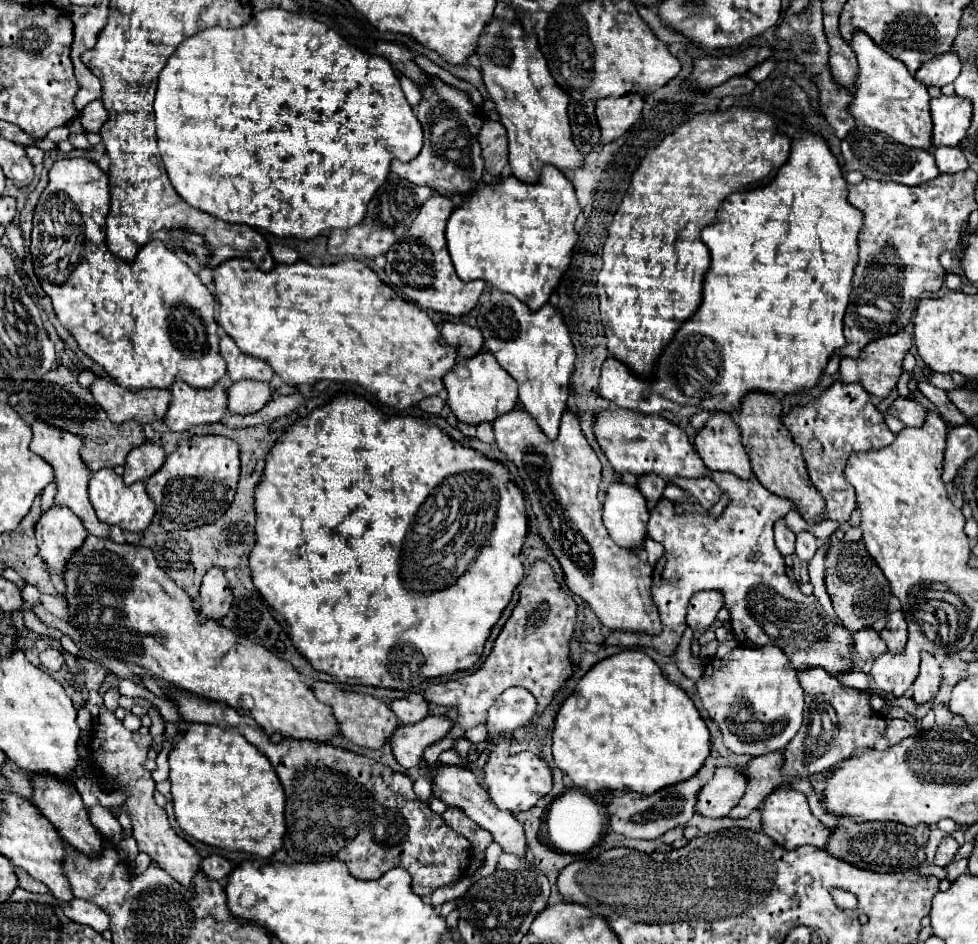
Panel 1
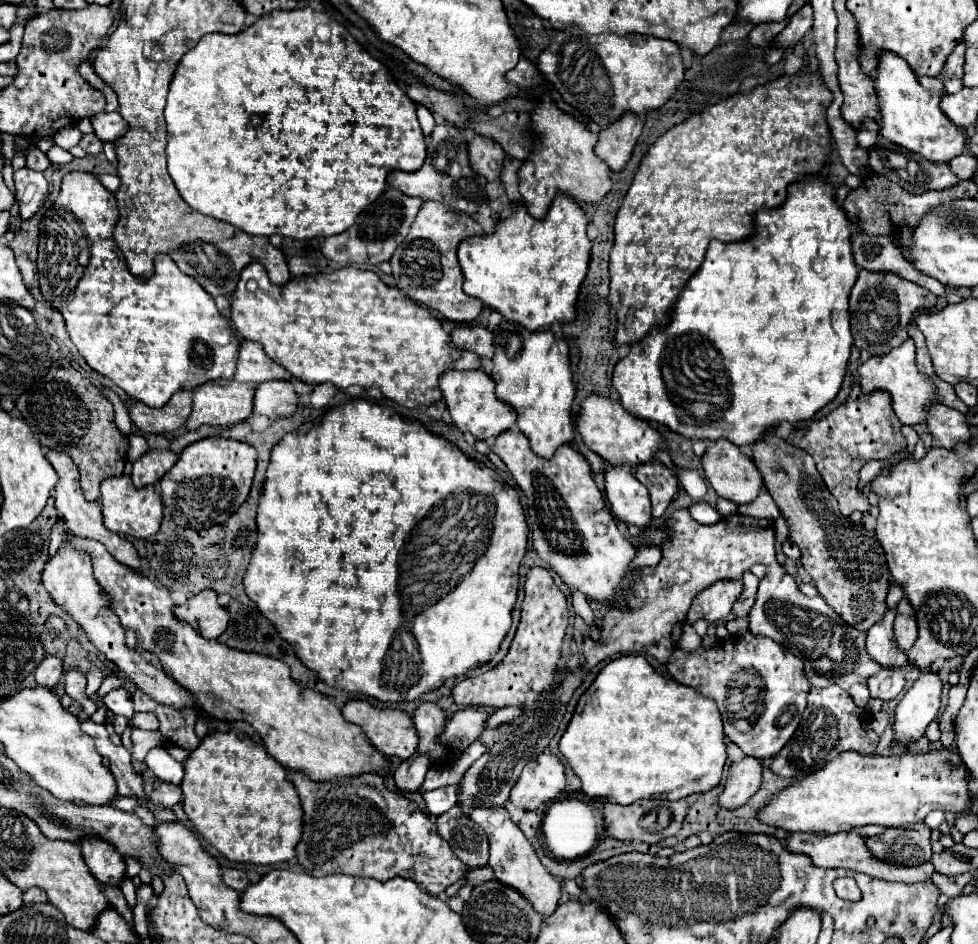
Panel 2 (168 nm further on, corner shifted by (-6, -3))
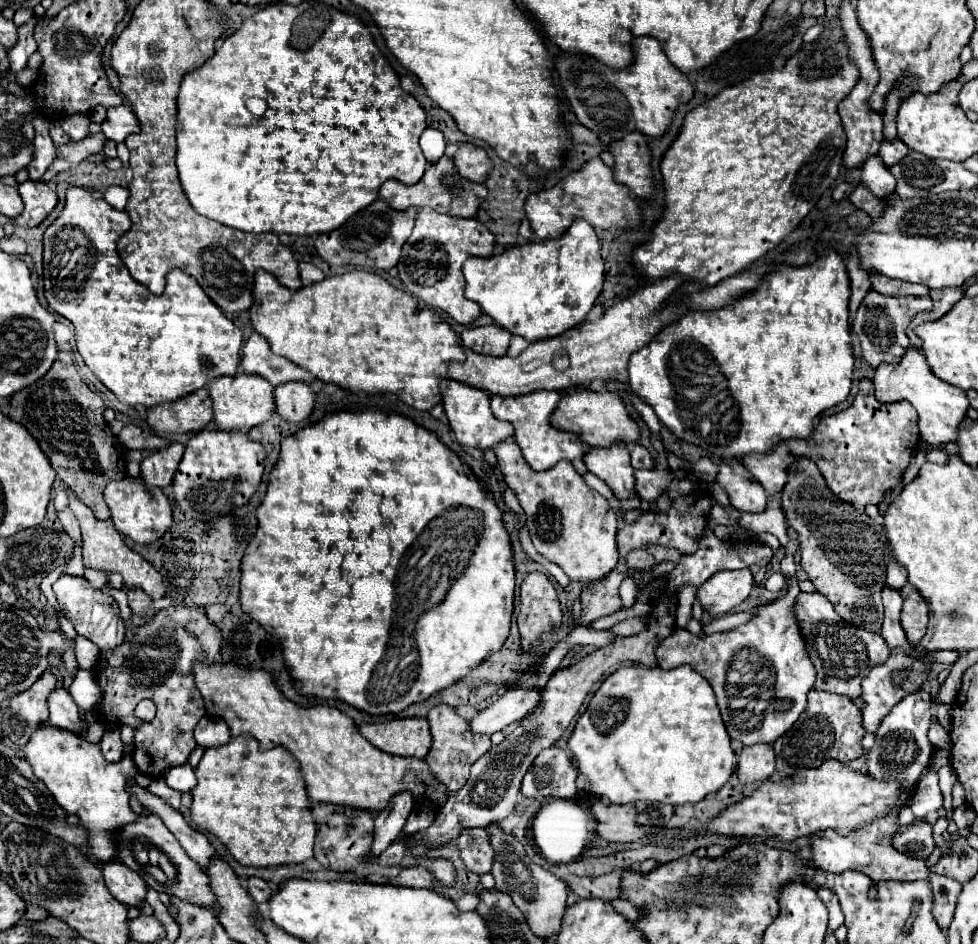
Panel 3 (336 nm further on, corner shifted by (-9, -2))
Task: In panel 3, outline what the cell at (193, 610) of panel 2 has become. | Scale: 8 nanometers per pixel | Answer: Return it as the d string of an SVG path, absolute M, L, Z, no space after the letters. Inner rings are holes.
M171 605L167 609L157 611L157 615L151 621L147 621L143 627L129 627L121 649L101 651L99 663L93 669L93 675L99 681L103 695L105 695L105 699L101 701L97 719L103 721L103 717L105 717L109 727L115 727L117 723L125 723L135 729L133 759L135 759L139 771L145 767L147 775L157 777L163 771L167 771L169 767L185 763L189 753L197 747L193 731L195 731L195 725L199 723L199 719L205 715L205 705L203 705L203 697L197 691L195 681L193 681L193 677L189 677L189 673L191 673L193 661L197 661L197 659L199 661L215 661L219 647L221 647L221 631L207 617L207 611L203 607ZM141 699L153 699L153 703L157 705L157 715L149 723L137 719L137 715L135 715L135 707Z

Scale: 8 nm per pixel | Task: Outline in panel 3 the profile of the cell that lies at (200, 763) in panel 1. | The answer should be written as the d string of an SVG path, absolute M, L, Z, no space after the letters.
M245 735L229 739L221 747L205 749L203 759L195 767L197 785L193 791L191 819L203 831L213 833L229 849L229 853L241 863L251 867L273 867L287 863L303 863L313 857L313 839L315 839L315 821L309 813L309 797L305 783L299 775L297 759L285 747L273 747L263 751L255 739L247 737L245 753Z

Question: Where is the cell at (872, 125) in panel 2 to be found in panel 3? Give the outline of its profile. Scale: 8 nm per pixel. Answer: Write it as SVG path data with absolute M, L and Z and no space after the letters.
M881 139L879 141L879 157L891 167L893 163L901 161L907 155L907 147L901 139Z

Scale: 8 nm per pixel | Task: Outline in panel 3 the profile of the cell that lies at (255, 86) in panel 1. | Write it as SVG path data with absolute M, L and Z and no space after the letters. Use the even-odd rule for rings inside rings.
M271 3L257 11L251 19L245 19L243 25L229 35L223 45L209 57L201 67L195 71L185 73L177 97L177 169L181 187L193 205L197 213L203 217L209 217L213 221L219 221L229 227L237 227L247 233L289 233L289 235L313 235L313 233L329 233L337 227L341 227L351 215L361 211L361 207L367 207L373 203L379 195L379 187L387 179L399 179L407 185L417 183L425 169L427 159L419 147L419 137L425 123L425 111L417 103L415 97L405 93L399 85L399 79L391 65L385 61L385 57L375 47L367 27L357 17L339 13L327 3L305 3L305 5L287 5L287 3ZM259 97L267 103L267 111L263 117L255 117L245 107L247 99Z

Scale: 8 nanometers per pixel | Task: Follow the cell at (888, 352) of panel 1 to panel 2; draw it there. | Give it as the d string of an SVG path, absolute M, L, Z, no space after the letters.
M910 338L906 342L902 342L898 348L894 348L892 352L888 352L886 356L872 356L870 360L862 362L858 366L858 372L860 372L860 386L862 386L864 394L870 394L874 390L890 392L892 404L894 404L894 412L896 412L898 420L904 426L926 424L930 408L940 404L938 398L936 398L934 382L930 378L924 378L920 374L920 370L916 368L916 362L914 362L914 342Z

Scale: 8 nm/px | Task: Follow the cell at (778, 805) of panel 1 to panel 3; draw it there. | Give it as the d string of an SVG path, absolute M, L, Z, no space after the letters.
M893 811L893 815L887 815L885 819L877 819L877 823L871 823L869 827L861 827L861 831L855 831L849 837L841 837L835 831L825 831L823 839L821 837L811 839L813 865L827 873L843 873L847 869L857 869L869 875L873 881L929 879L931 871L923 859L907 857L891 847L889 837L893 837L895 831L897 831L897 811Z

